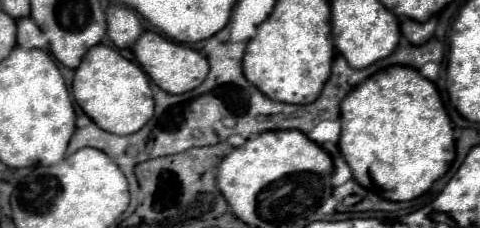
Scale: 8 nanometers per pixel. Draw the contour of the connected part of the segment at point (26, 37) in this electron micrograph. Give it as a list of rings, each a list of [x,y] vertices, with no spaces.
[[[31,17],[25,19],[17,19],[17,43],[21,47],[37,47],[47,51],[47,37],[43,35],[43,31],[33,23]]]

